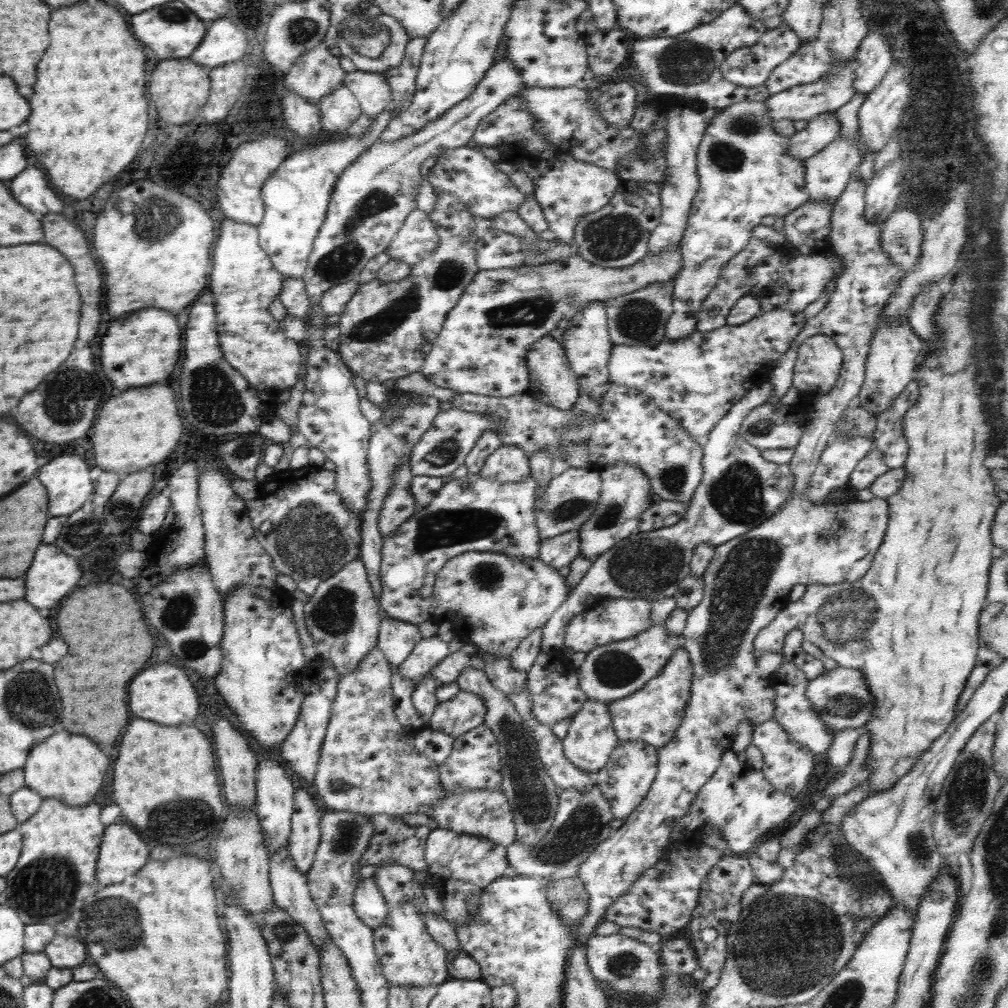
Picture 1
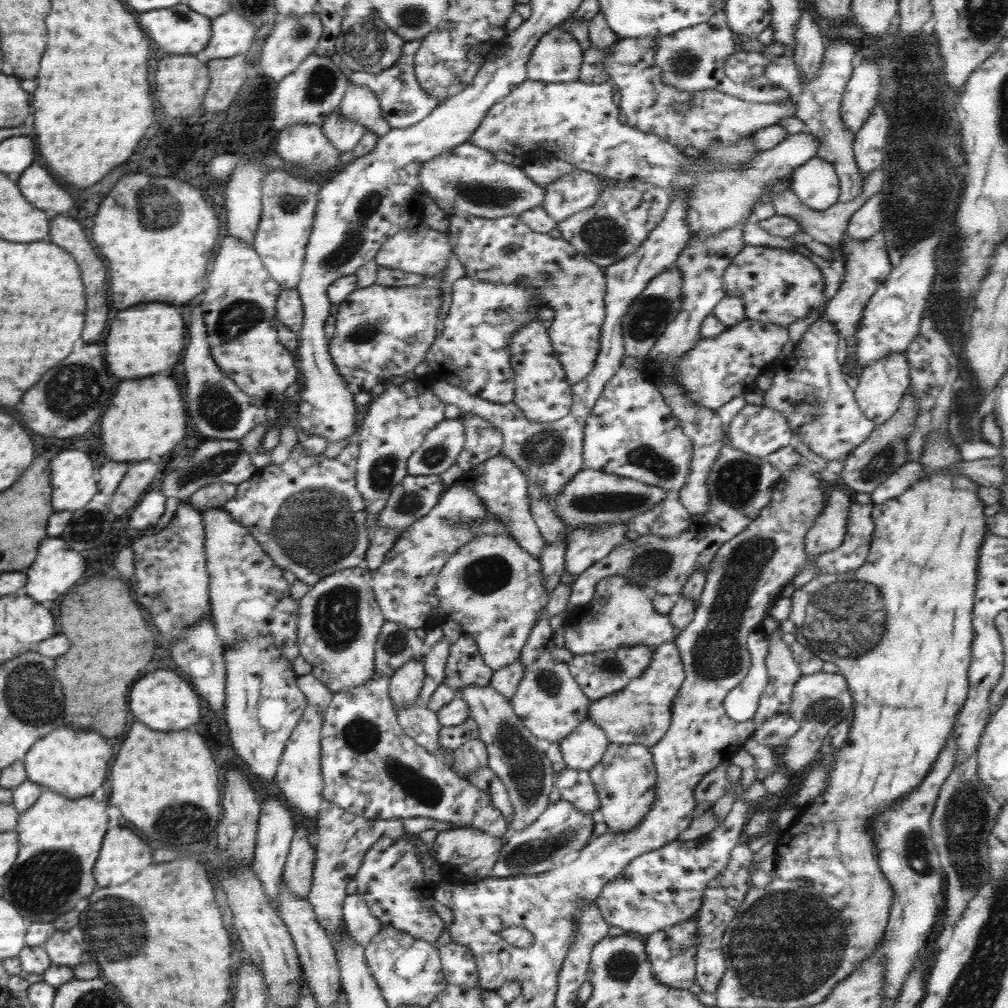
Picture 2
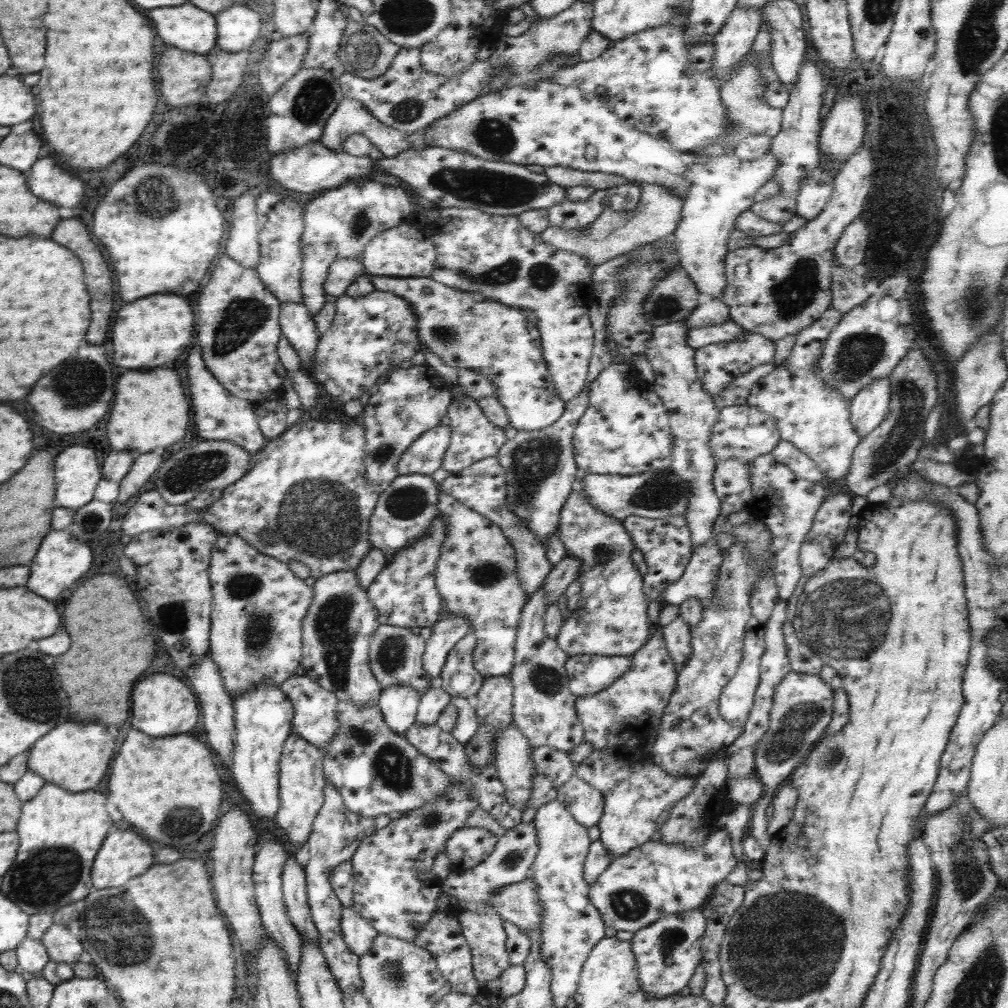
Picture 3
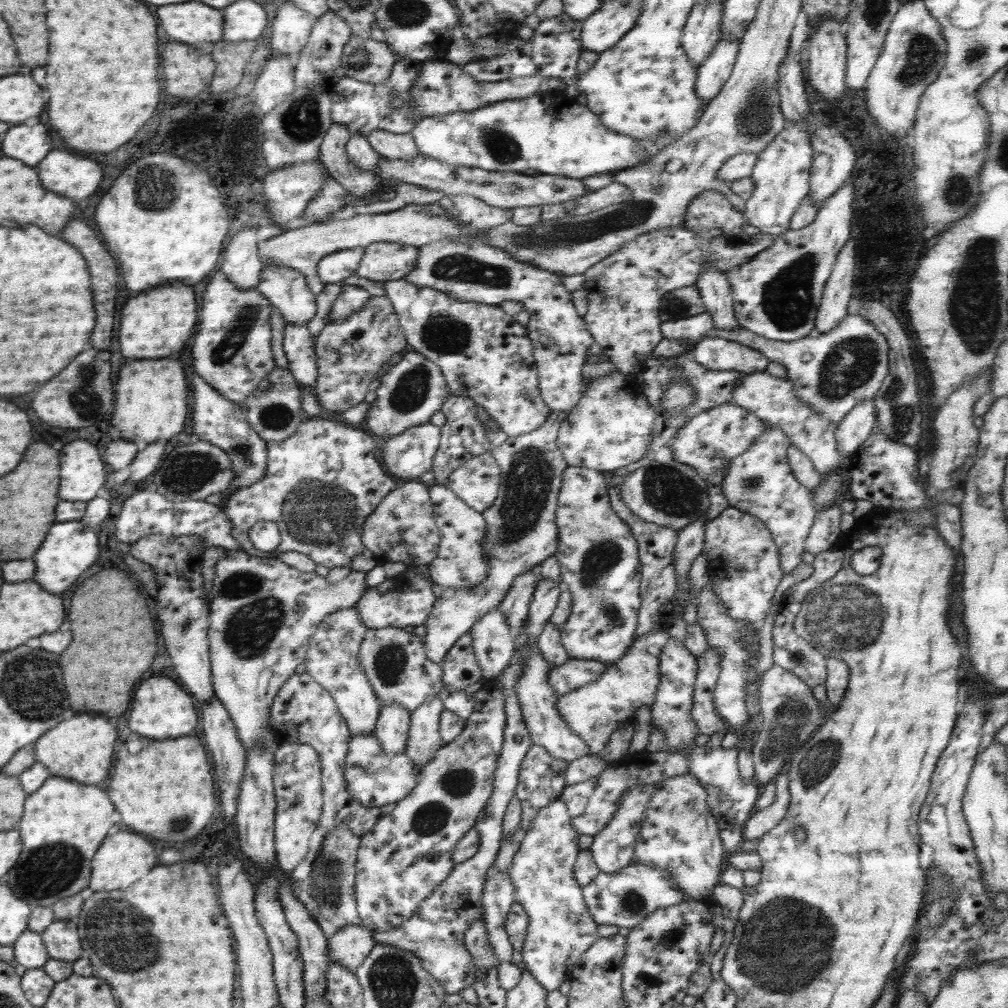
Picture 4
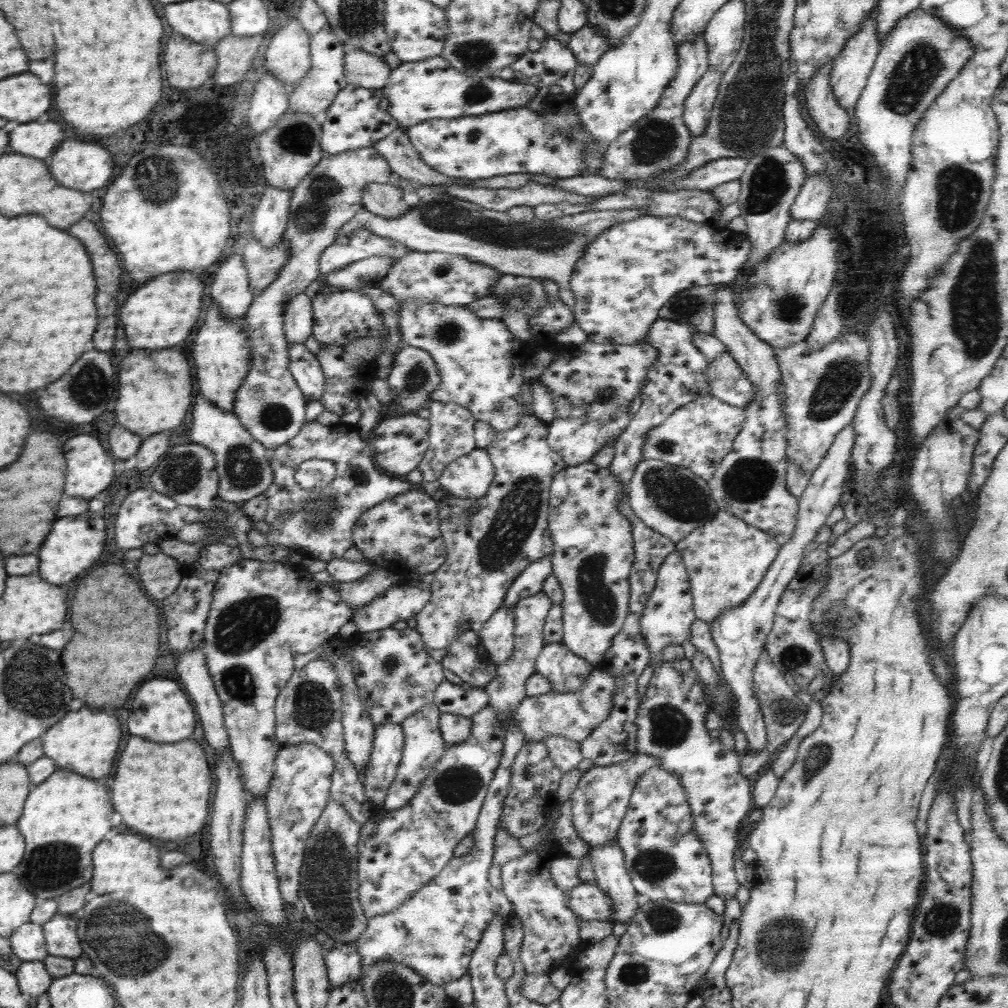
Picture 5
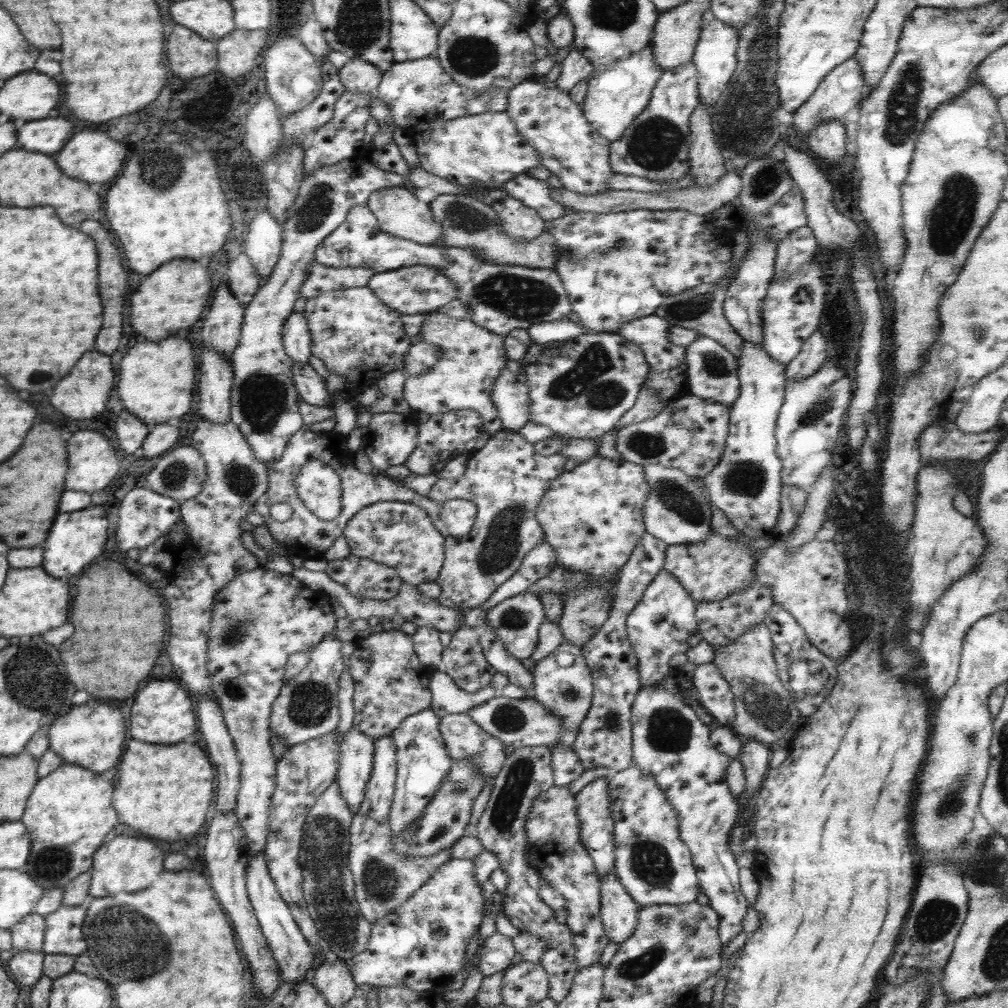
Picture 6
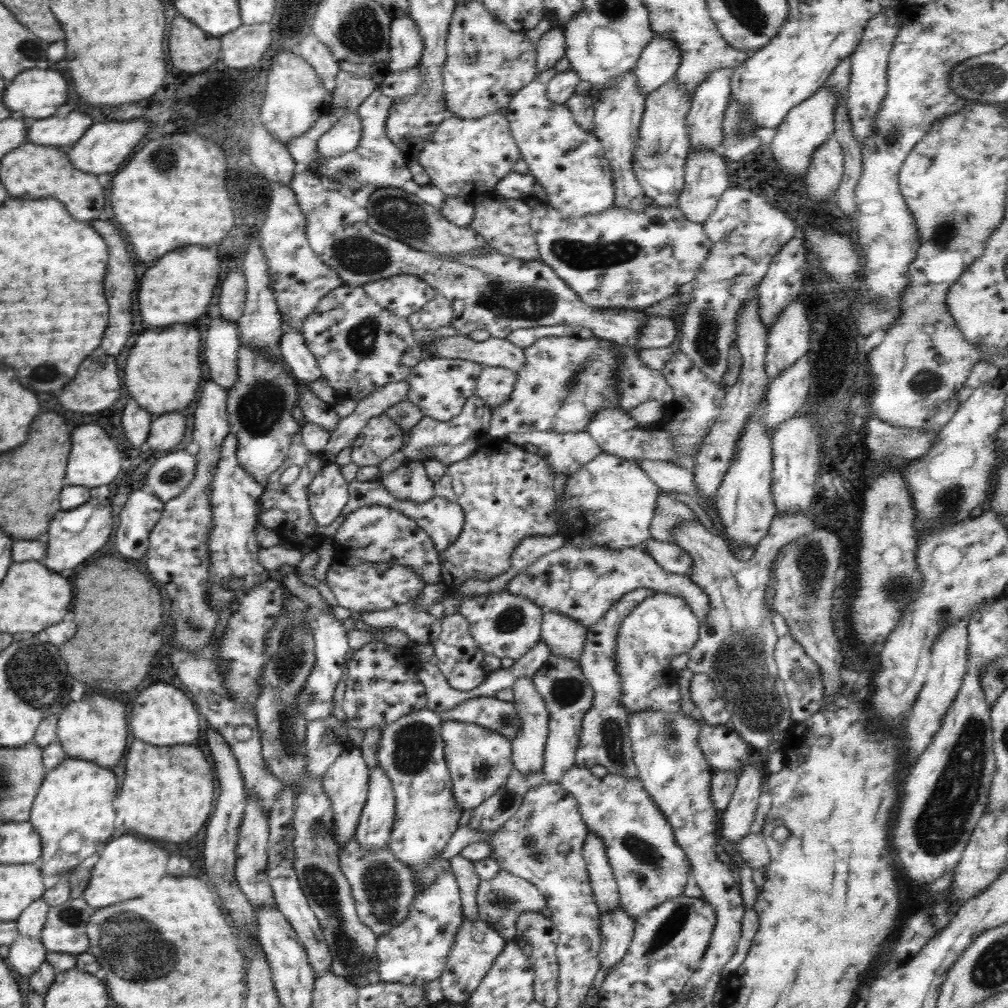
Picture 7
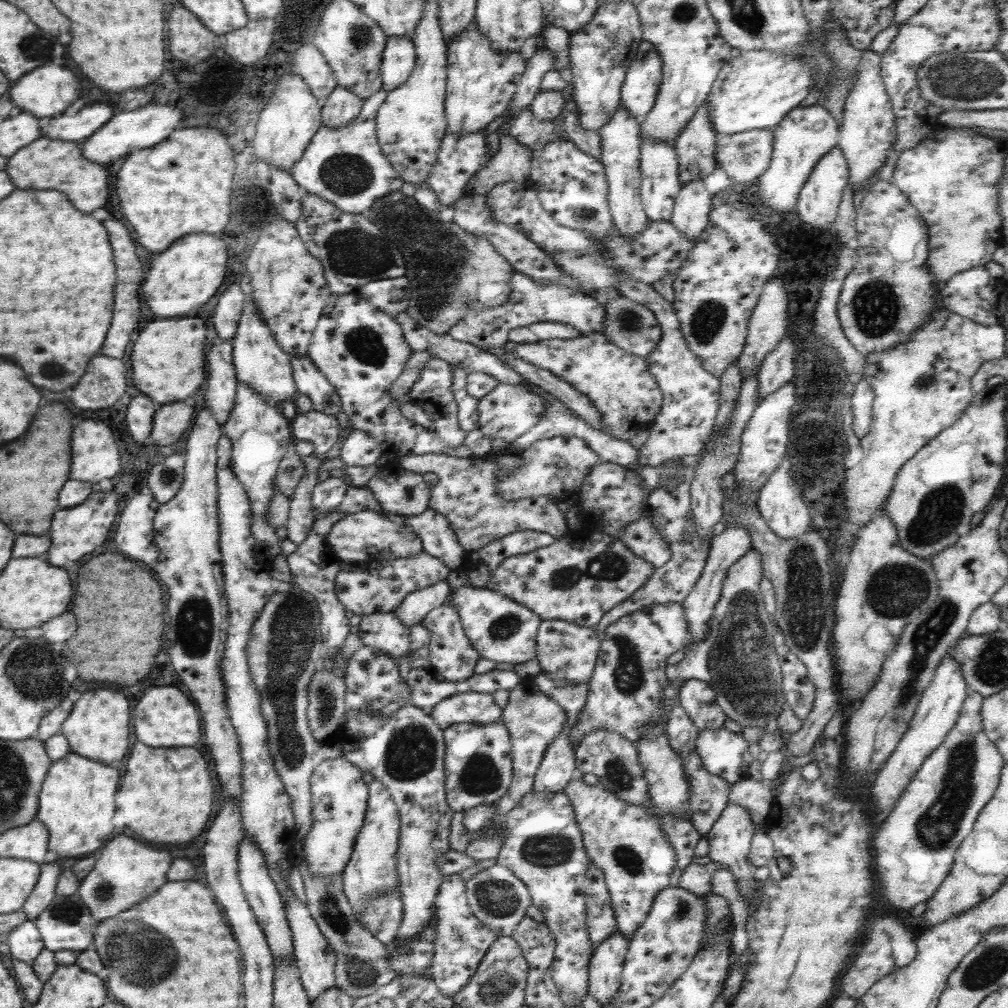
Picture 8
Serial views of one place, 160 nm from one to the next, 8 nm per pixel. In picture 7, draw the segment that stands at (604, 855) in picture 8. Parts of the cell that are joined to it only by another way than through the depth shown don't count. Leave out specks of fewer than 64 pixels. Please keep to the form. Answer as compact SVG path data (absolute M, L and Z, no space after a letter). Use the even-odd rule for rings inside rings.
M572 764L564 776L561 776L559 783L564 790L575 796L587 829L602 839L617 882L620 907L628 913L628 916L632 916L632 919L636 921L648 910L672 898L684 896L688 869L691 868L689 860L684 849L676 842L672 827L668 824L664 813L654 804L638 777L626 778L608 773L605 777L596 777L590 773L589 768Z

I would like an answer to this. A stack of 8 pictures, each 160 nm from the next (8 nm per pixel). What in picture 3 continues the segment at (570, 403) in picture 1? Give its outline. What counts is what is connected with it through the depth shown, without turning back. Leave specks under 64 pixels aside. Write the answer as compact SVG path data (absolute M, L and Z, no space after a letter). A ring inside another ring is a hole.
M372 276L371 281L376 290L391 292L411 304L417 315L417 335L423 344L422 348L429 348L448 366L469 368L485 374L497 386L496 400L506 409L509 424L517 431L536 431L550 427L564 414L566 402L558 396L543 359L539 328L536 323L528 321L519 308L479 299L473 293L440 284L430 277Z

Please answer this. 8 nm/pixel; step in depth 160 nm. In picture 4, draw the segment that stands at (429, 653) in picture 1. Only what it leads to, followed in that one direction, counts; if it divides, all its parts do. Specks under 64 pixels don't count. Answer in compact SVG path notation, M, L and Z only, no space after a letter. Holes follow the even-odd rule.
M399 704L380 709L373 735L387 754L405 752L410 728L411 711Z

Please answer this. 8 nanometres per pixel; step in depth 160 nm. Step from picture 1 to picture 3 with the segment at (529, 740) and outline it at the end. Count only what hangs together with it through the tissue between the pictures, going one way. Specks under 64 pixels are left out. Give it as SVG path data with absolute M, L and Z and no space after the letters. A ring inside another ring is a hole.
M509 724L504 730L499 730L497 734L493 764L497 768L498 778L502 781L505 788L507 801L519 808L521 811L528 808L527 800L531 797L533 787L533 776L535 775L535 764L531 759L534 746L513 724Z

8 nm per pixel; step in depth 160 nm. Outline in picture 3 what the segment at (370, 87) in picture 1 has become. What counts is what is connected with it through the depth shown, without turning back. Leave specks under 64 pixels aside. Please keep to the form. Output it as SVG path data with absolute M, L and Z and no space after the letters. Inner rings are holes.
M343 98L341 103L336 107L336 110L328 117L319 141L330 150L342 152L345 139L352 134L363 135L382 156L388 158L399 155L400 152L411 148L405 133L386 124L382 124L377 118L374 118L373 114L368 112L368 109L361 102L353 98Z

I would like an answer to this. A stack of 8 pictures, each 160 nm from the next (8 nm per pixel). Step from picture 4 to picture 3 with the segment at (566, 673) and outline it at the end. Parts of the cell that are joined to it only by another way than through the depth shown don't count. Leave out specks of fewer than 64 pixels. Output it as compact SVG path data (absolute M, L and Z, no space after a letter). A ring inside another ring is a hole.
M577 654L565 662L568 688L576 695L590 696L608 688L632 664L631 655Z

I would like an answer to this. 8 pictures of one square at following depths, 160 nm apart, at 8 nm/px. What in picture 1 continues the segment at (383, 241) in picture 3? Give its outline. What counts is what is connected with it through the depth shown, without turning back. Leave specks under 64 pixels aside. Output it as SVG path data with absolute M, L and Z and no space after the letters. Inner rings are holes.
M415 208L403 222L385 253L411 267L430 256L438 246L438 236L428 214Z

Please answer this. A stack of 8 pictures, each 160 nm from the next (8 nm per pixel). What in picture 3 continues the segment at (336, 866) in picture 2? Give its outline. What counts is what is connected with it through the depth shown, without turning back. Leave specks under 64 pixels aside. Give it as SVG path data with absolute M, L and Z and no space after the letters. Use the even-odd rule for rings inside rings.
M325 780L323 788L323 803L313 822L311 833L306 844L308 844L310 859L305 868L305 879L307 886L307 902L312 915L312 922L316 926L320 936L319 947L324 952L324 959L328 961L328 969L335 976L339 984L343 998L348 998L363 988L359 961L360 957L354 954L344 942L341 930L342 903L334 895L329 876L341 862L349 861L360 841L365 836L374 834L380 828L384 828L392 819L388 815L377 817L363 817L352 812L343 801L341 794L333 787L332 783Z

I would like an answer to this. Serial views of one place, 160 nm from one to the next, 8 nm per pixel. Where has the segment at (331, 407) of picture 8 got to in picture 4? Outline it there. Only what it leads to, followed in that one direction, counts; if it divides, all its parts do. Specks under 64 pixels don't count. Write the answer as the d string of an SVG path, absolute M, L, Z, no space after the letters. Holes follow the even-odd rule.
M267 262L255 290L276 306L289 324L302 326L316 314L315 294L308 288L305 276L295 268Z

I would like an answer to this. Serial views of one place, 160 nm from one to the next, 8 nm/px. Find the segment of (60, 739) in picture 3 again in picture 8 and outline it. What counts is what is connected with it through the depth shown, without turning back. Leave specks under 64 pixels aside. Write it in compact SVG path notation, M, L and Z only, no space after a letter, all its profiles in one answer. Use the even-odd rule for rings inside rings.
M92 690L82 694L70 716L62 723L61 733L67 738L70 750L80 756L112 764L122 760L130 748L130 702L122 692Z

